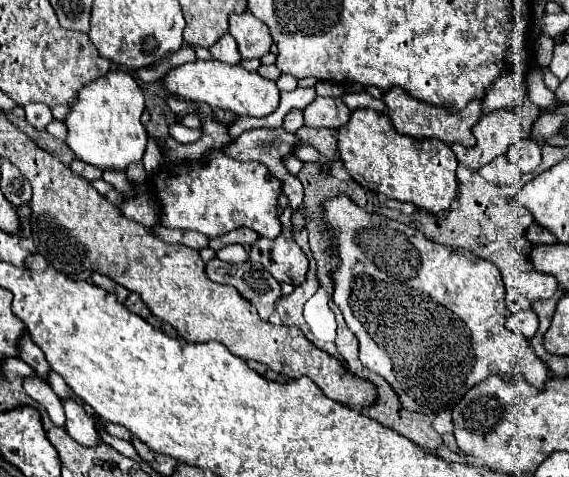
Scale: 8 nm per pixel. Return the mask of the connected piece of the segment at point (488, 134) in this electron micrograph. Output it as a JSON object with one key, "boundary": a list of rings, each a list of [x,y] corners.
{"boundary":[[[510,108],[482,114],[472,132],[476,136],[474,148],[458,148],[458,144],[452,144],[458,162],[466,164],[472,170],[478,170],[484,164],[492,162],[496,156],[504,154],[510,144],[524,138],[520,116]]]}

